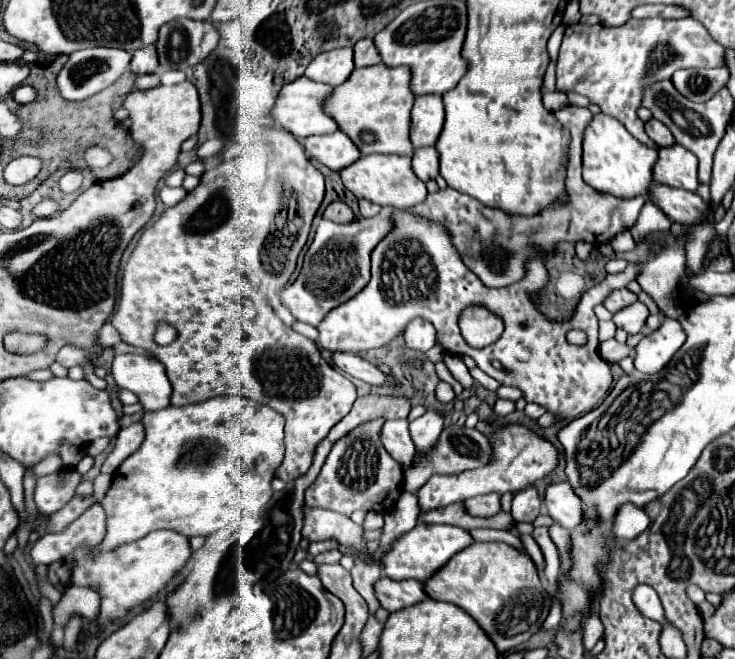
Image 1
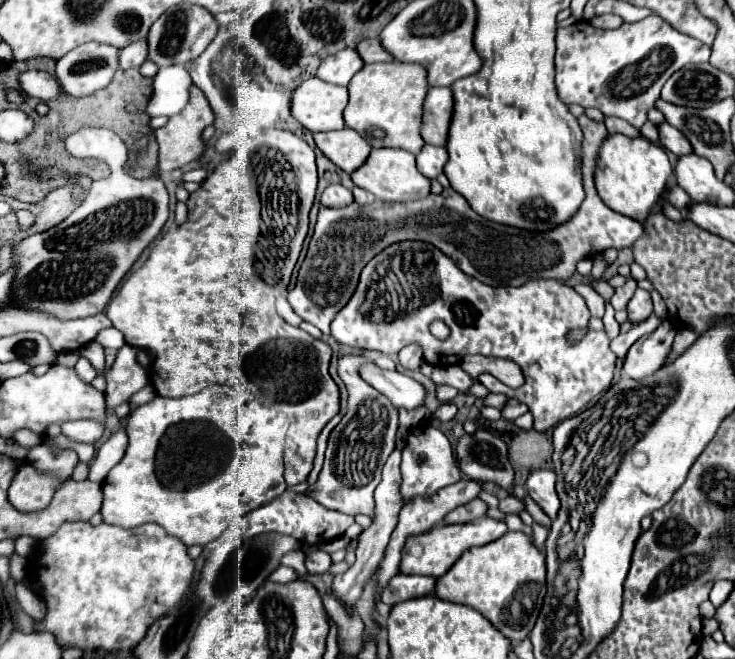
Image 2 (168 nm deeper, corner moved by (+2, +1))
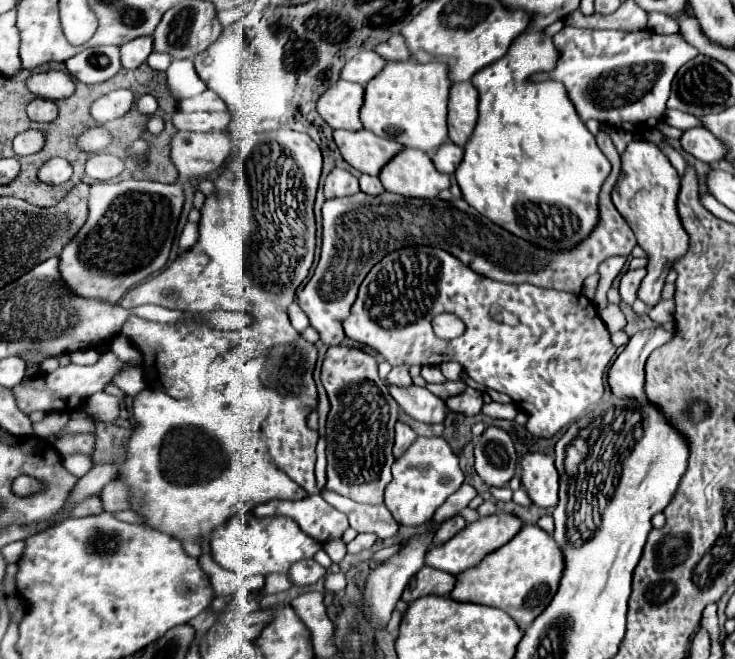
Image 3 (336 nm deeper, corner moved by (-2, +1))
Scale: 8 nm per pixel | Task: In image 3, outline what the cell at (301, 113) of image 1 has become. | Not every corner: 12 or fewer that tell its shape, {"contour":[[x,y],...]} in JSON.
{"contour":[[338,80],[316,110],[330,128],[360,130],[364,88]]}

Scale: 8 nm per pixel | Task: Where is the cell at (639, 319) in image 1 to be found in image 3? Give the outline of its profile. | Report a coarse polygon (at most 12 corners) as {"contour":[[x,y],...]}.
{"contour":[[632,140],[612,202],[648,254],[638,300],[660,302],[688,248],[680,178],[658,144]]}

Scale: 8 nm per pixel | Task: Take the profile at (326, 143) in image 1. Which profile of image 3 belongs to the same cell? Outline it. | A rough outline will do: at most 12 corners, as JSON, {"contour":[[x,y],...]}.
{"contour":[[334,130],[342,158],[376,176],[402,150],[368,130]]}

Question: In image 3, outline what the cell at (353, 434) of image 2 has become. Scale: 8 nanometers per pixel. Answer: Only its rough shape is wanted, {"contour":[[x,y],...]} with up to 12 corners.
{"contour":[[332,346],[326,488],[382,504],[398,404],[378,360]]}

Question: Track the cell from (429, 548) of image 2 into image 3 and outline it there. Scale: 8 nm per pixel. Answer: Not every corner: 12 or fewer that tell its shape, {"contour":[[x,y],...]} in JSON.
{"contour":[[500,512],[468,524],[426,552],[448,574],[476,566],[522,528]]}

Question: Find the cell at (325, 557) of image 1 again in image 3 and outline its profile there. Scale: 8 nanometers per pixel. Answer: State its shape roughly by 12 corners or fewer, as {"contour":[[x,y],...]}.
{"contour":[[300,560],[288,570],[292,584],[308,586],[326,576],[316,560]]}

